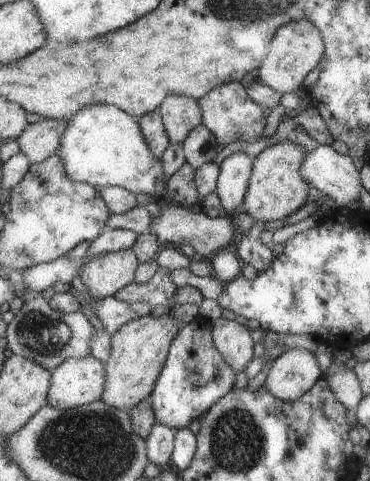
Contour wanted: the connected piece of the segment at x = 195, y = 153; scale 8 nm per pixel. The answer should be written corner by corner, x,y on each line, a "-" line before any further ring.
204,125
196,126
181,142
185,161
196,170
199,166
214,160
217,139

